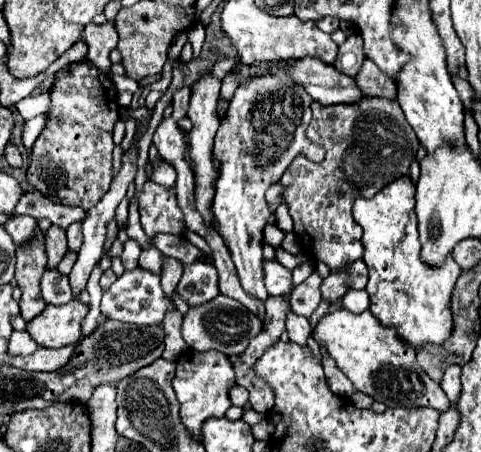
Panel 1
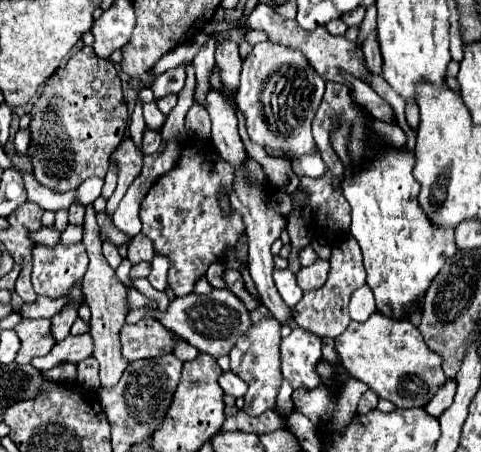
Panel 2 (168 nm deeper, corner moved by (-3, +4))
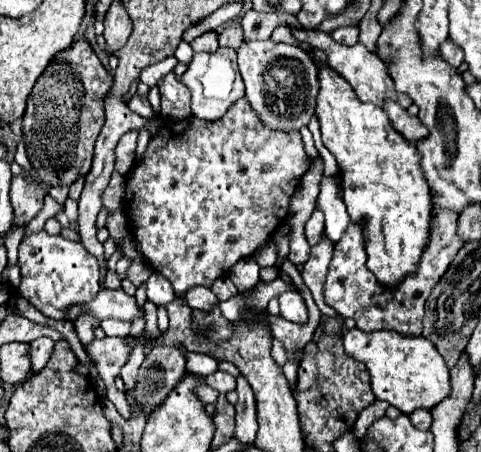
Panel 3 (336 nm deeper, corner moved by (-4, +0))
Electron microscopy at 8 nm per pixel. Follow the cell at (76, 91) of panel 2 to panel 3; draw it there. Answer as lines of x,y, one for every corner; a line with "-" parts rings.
76,40
64,52
58,52
36,80
22,116
22,130
32,168
46,186
70,186
78,176
88,174
94,158
94,142
104,126
104,98
110,88
112,74
102,66
88,40

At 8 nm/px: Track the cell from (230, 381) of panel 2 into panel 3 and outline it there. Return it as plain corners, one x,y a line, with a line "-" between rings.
220,370
214,372
214,374
210,374
210,376
206,376
204,382
206,382
208,386
212,386
214,390
222,392
222,394
226,394
226,392
230,392
230,390
236,388
236,378
230,376
228,372
220,372

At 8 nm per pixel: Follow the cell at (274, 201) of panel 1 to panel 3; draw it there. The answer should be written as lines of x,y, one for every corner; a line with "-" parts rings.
218,48
216,52
194,54
180,82
184,82
184,86
192,92
192,114
196,114
200,120
220,119
238,98
244,96
244,82
236,66
234,48

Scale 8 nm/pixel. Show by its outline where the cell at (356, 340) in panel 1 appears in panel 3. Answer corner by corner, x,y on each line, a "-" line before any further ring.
352,328
344,334
344,350
366,364
372,378
372,392
378,400
386,400
402,414
410,414
416,408
430,410
440,400
450,396
450,370
444,358
436,352
436,346
426,338
400,336
392,330
362,332

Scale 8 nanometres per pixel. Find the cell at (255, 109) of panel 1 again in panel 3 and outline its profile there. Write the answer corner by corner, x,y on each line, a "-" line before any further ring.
272,40
242,42
238,48
238,68
246,86
246,98
268,128
290,132
310,122
318,96
318,68
302,48

